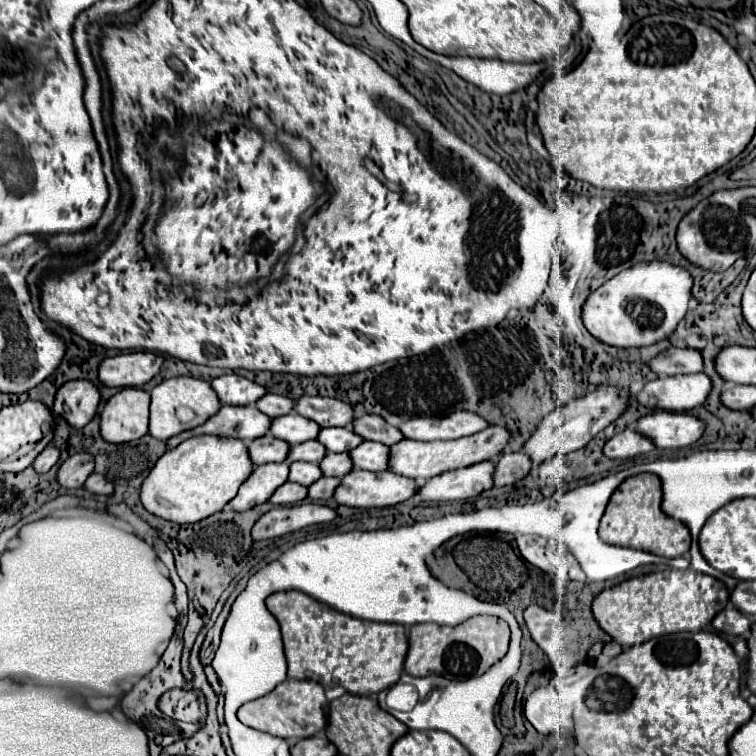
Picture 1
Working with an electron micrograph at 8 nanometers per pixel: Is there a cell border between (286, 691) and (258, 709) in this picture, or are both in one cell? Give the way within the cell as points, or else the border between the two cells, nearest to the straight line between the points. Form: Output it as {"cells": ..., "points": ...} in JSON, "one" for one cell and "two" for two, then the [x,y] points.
{"cells":"one","points":[[274,701]]}

